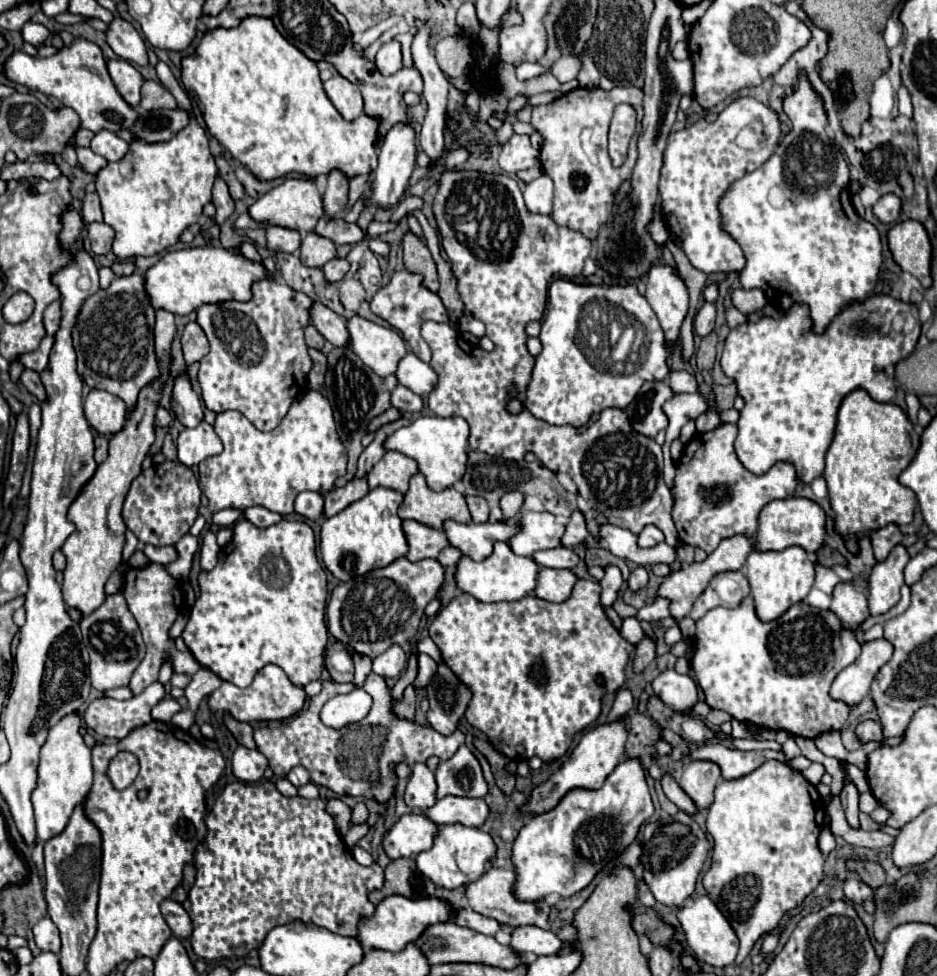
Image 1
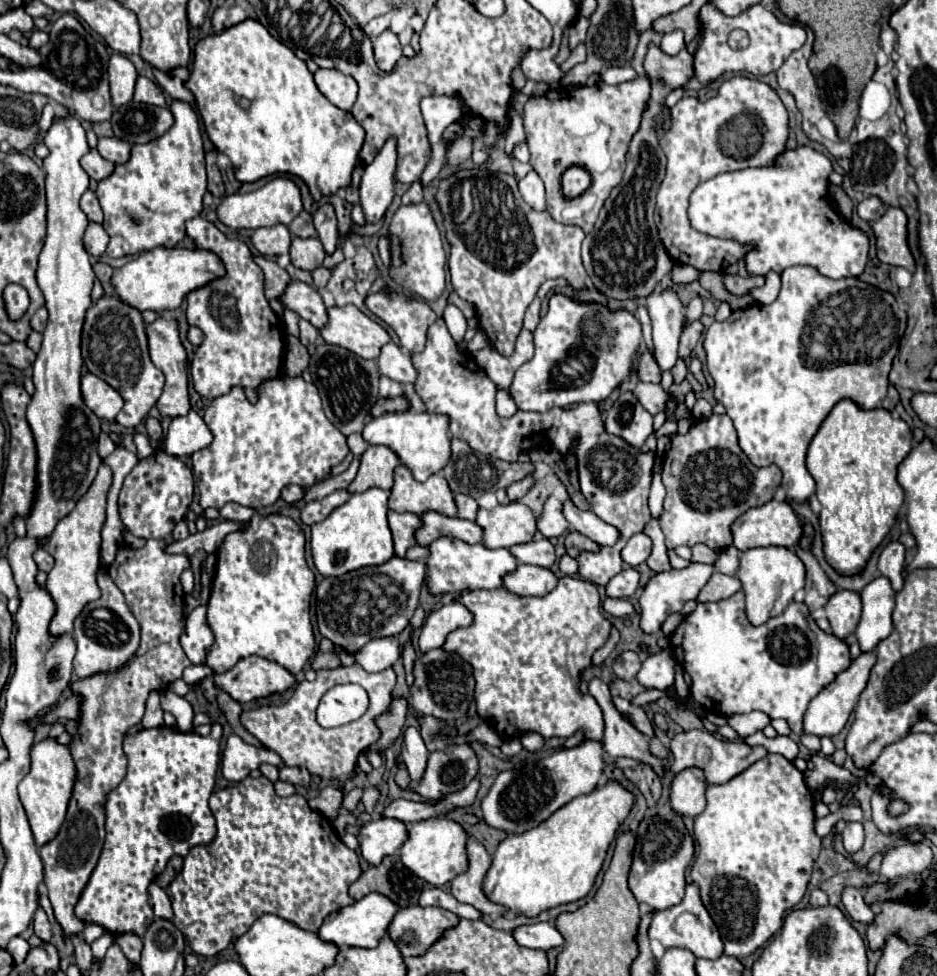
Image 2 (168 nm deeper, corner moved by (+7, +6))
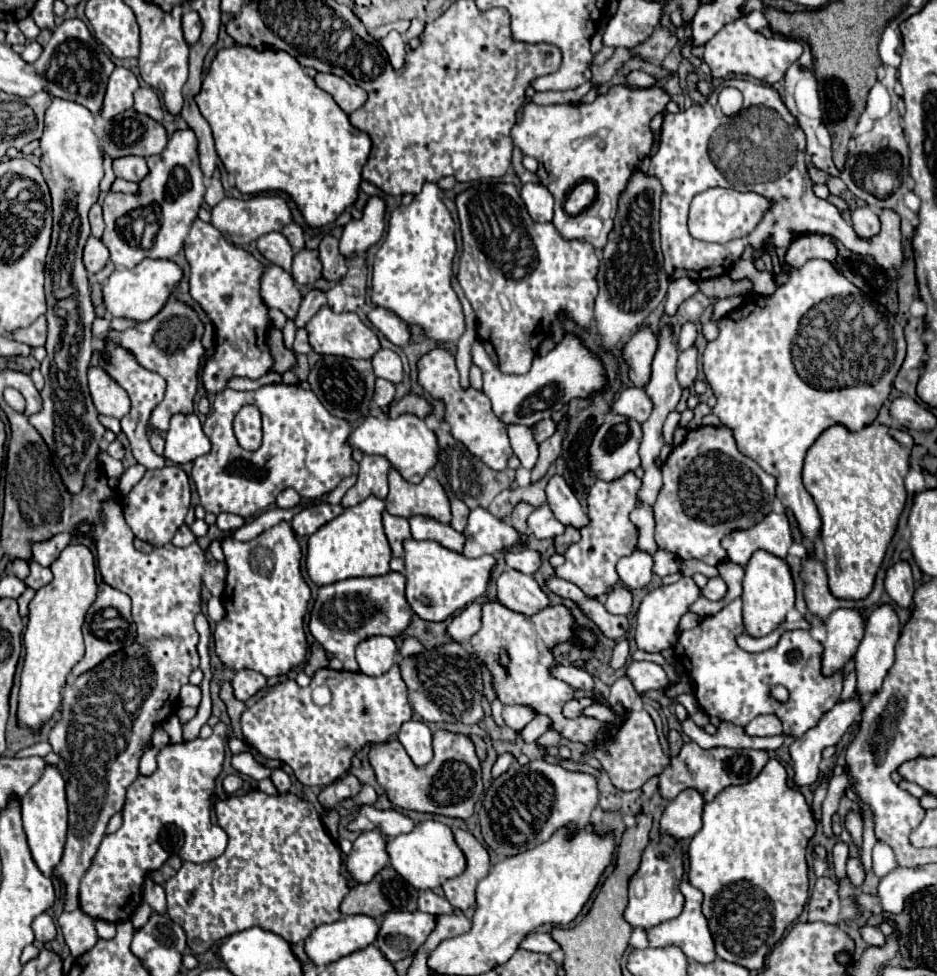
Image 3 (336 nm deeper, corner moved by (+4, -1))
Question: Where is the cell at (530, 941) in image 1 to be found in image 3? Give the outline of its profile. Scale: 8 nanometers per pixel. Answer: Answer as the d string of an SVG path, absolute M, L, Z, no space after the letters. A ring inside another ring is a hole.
M530 933L526 935L526 939L520 943L522 949L532 951L532 953L546 953L550 955L552 951L556 951L560 945L550 937L550 933Z

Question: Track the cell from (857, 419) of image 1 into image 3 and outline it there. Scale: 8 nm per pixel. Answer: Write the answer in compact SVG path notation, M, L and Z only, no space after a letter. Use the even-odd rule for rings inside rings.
M832 425L826 429L816 443L808 449L804 461L804 487L812 495L820 517L822 517L822 543L826 549L826 575L830 593L838 599L864 599L874 587L876 573L882 565L886 549L896 531L898 517L906 505L904 477L910 469L908 459L912 451L912 437L900 431L900 445L890 435L890 429L884 425L868 425L860 433L850 433L842 425Z

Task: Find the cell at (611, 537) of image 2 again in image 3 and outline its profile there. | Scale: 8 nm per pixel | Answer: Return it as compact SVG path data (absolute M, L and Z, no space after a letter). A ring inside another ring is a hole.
M560 475L550 477L550 481L546 485L546 501L548 501L554 517L560 523L572 525L576 529L580 529L588 523L586 513L582 511L578 499L574 497L574 493L568 487L568 483L564 481L564 477L560 477Z

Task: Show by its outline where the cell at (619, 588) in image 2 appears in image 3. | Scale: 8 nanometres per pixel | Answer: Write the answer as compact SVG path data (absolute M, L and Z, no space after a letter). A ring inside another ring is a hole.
M616 585L616 587L608 593L604 607L606 607L608 613L612 613L612 615L628 615L630 609L632 609L632 593L630 593L626 587Z

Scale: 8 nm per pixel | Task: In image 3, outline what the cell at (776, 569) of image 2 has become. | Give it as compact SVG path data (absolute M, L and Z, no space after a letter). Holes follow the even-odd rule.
M756 551L746 565L742 601L744 601L742 617L746 635L764 637L772 633L786 619L786 613L794 607L794 581L786 561L766 551Z

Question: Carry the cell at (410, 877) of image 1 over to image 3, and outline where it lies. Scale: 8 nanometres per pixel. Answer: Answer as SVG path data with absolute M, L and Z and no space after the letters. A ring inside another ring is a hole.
M384 867L370 883L354 885L340 905L340 913L368 915L376 921L386 911L416 911L418 891L410 887L392 867Z

